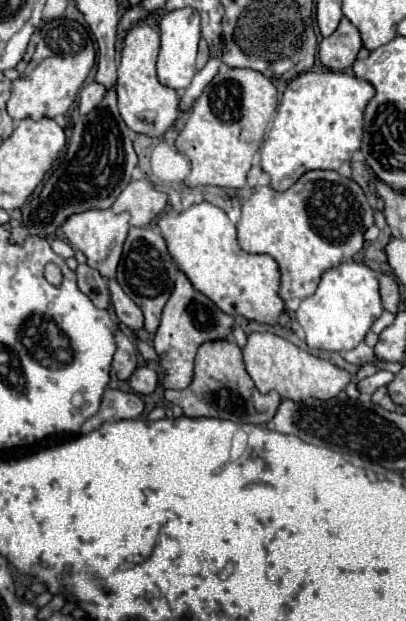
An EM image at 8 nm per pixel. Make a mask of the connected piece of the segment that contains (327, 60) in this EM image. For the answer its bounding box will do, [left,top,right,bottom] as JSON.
[319,17,363,71]

